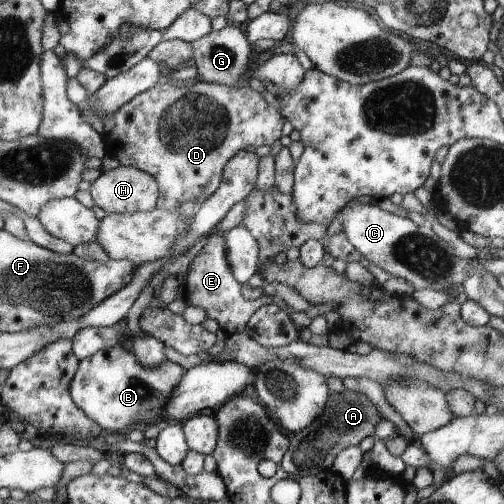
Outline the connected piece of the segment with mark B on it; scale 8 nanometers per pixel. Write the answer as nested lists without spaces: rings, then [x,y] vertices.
[[[116,345],[80,360],[73,382],[69,384],[69,392],[78,408],[97,421],[105,433],[122,436],[134,428],[134,424],[142,428],[168,423],[163,420],[163,412],[171,392],[180,384],[184,374],[185,369],[180,364],[168,359],[158,366],[147,367],[132,351]]]

